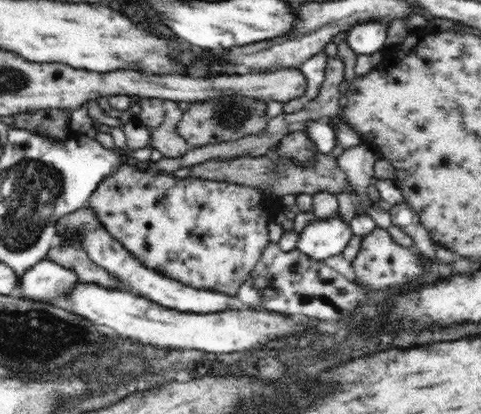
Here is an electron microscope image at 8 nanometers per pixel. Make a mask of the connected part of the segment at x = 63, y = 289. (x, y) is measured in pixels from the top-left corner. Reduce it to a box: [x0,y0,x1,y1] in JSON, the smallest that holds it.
[16,258,79,308]

